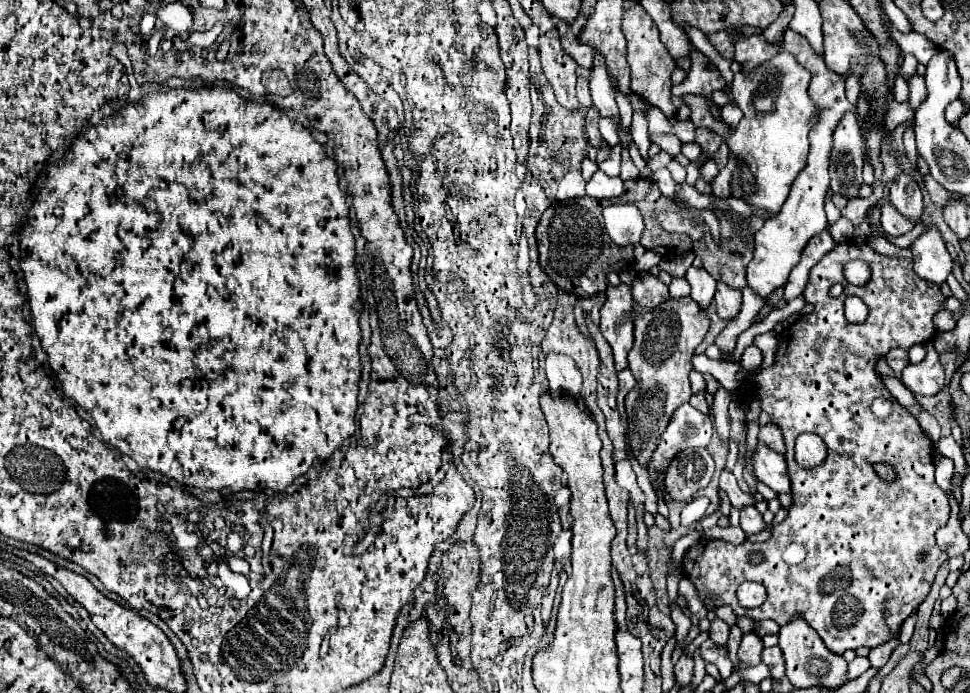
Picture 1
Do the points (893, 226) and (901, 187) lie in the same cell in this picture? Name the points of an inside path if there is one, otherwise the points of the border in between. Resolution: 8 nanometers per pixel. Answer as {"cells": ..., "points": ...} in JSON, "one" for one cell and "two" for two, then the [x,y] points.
{"cells":"two","points":[[889,198],[892,201],[892,204],[899,210],[899,213],[906,215],[909,219],[911,219],[911,221],[916,222]]}

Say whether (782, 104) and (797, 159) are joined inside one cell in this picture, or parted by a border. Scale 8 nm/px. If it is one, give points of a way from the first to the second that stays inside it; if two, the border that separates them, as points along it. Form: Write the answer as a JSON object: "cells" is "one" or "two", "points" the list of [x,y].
{"cells":"one","points":[[793,132]]}

